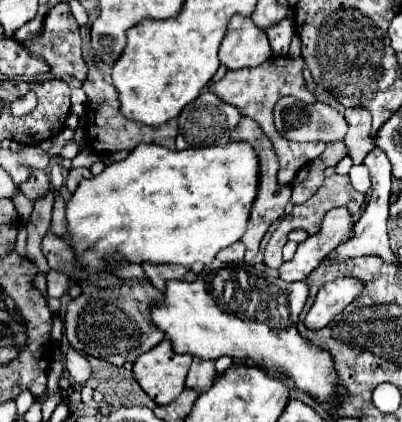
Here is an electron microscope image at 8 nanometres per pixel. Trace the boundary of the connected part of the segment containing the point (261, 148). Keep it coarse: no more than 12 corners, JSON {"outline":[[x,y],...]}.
{"outline":[[242,117],[232,141],[258,153],[258,195],[242,237],[252,263],[264,233],[284,215],[290,187],[276,183],[278,159],[266,135]]}

